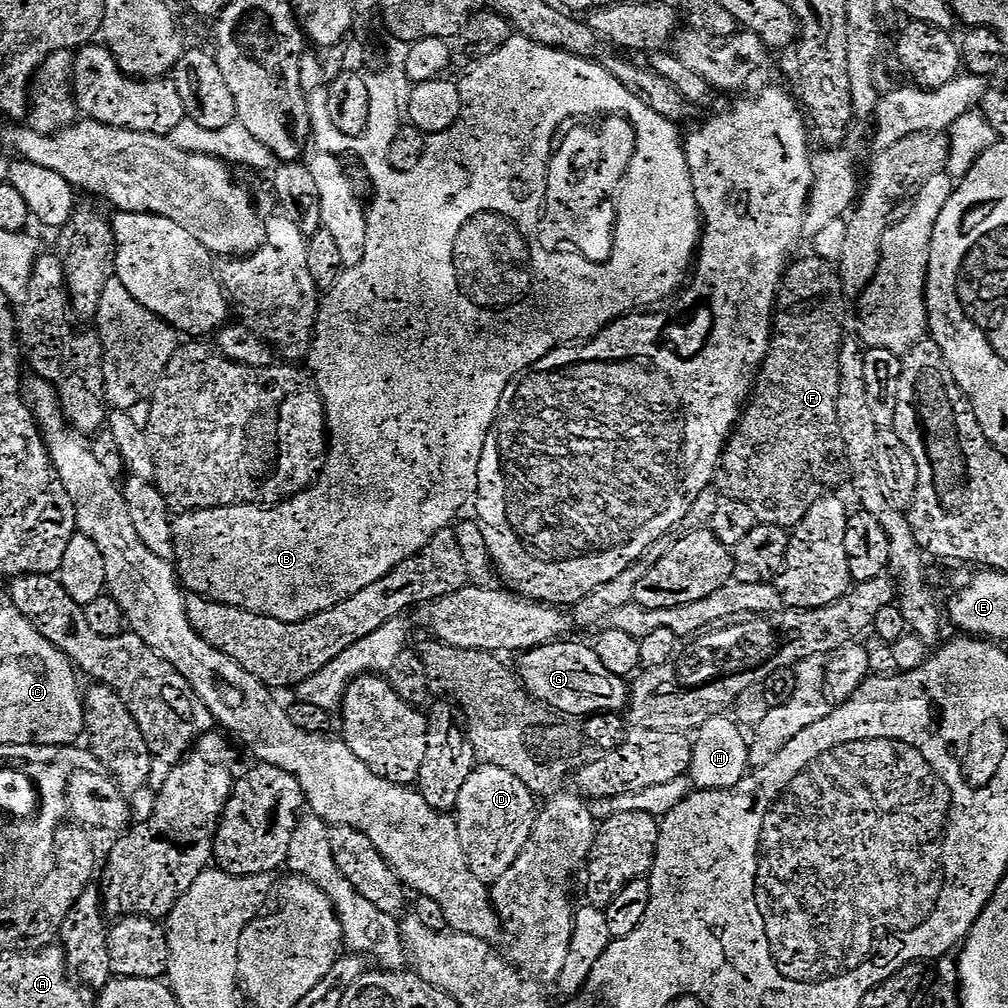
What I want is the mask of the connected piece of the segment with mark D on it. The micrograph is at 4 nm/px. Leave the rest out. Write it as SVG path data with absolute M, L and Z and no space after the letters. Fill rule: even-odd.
M480 764L466 778L454 809L454 819L470 870L485 882L494 882L514 866L536 825L537 797L510 770Z

